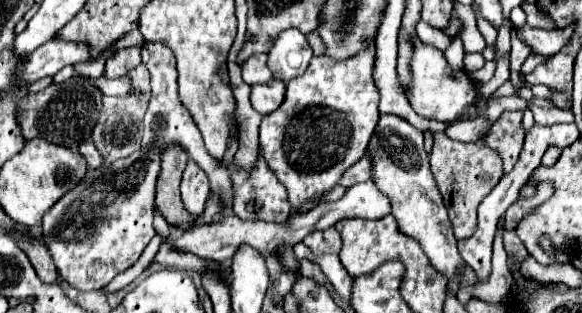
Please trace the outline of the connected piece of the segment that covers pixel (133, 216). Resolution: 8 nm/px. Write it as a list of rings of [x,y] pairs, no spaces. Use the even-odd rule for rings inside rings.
[[[144,43],[142,63],[152,75],[152,99],[144,117],[142,147],[108,167],[88,169],[84,181],[80,181],[76,189],[64,193],[42,221],[42,241],[48,247],[58,275],[78,291],[94,291],[108,285],[118,273],[138,261],[150,239],[156,235],[152,227],[154,193],[156,177],[160,173],[160,153],[164,147],[172,143],[182,145],[190,159],[204,169],[212,191],[220,193],[226,209],[232,209],[230,171],[220,167],[218,161],[208,155],[200,131],[178,99],[174,53],[162,43]]]

